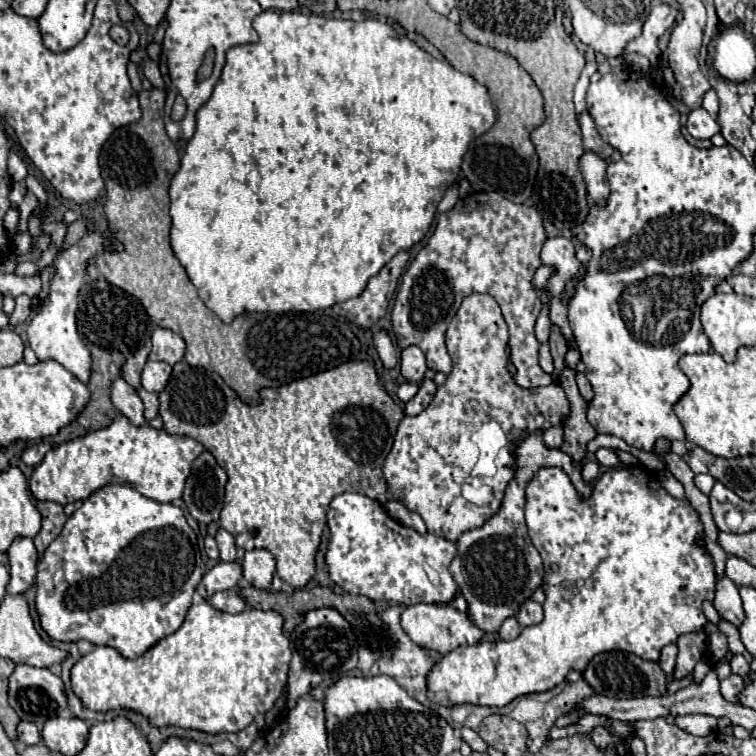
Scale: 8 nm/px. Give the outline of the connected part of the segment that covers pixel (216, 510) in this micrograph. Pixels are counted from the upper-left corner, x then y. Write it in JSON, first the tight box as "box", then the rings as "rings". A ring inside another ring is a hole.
{"box":[182,452,228,524],"rings":[[[204,452],[196,458],[182,496],[192,518],[204,524],[218,520],[226,482],[228,474],[218,466],[210,452]]]}

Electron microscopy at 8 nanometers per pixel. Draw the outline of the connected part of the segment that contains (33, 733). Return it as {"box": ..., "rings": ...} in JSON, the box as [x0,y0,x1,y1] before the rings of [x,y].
{"box":[18,722,42,746],"rings":[[[20,722],[18,724],[18,740],[26,746],[32,746],[32,744],[38,744],[42,738],[40,738],[40,730],[32,724],[32,722]]]}

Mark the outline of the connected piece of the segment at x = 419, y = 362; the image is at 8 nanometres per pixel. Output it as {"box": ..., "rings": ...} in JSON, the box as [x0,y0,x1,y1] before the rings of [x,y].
{"box":[400,346,426,382],"rings":[[[408,346],[406,350],[402,350],[402,358],[400,358],[400,366],[402,366],[402,376],[408,382],[422,382],[424,380],[424,372],[426,372],[426,358],[422,354],[420,348],[416,346]]]}

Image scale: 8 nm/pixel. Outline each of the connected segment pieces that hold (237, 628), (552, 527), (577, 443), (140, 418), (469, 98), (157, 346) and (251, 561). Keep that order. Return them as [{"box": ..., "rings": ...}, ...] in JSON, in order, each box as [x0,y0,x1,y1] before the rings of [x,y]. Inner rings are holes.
[{"box":[72,600,290,734],"rings":[[[198,600],[190,606],[184,624],[176,630],[176,634],[160,640],[156,646],[152,646],[144,656],[136,658],[136,660],[128,660],[124,656],[120,656],[118,650],[110,648],[110,646],[98,646],[96,650],[92,650],[90,654],[82,656],[74,668],[72,668],[72,688],[76,692],[76,696],[82,700],[82,704],[90,710],[96,712],[108,712],[108,710],[116,710],[116,708],[128,708],[128,710],[136,710],[140,714],[144,714],[152,726],[178,726],[178,728],[192,728],[192,730],[202,730],[208,734],[220,734],[220,732],[240,732],[246,726],[250,726],[256,718],[256,714],[266,714],[268,710],[274,708],[276,700],[280,698],[280,694],[284,692],[284,684],[286,684],[286,676],[288,676],[288,664],[290,664],[290,648],[288,648],[288,638],[284,636],[284,618],[274,612],[274,610],[256,610],[256,608],[246,608],[242,614],[228,614],[228,612],[220,612],[216,610],[212,604],[208,604],[206,600]]]},{"box":[428,466,716,706],"rings":[[[616,466],[606,470],[594,484],[592,484],[592,496],[590,498],[580,498],[580,494],[576,492],[576,488],[572,486],[568,474],[564,474],[564,470],[560,468],[544,468],[538,470],[532,480],[526,486],[526,524],[528,524],[528,536],[532,540],[532,544],[536,546],[536,550],[540,552],[542,560],[544,560],[544,592],[546,592],[546,602],[544,602],[544,620],[536,626],[528,626],[522,630],[522,634],[516,640],[504,642],[504,640],[496,640],[496,642],[478,642],[472,646],[460,646],[452,652],[448,652],[436,666],[434,670],[428,674],[428,698],[436,704],[442,706],[456,706],[456,704],[480,704],[480,706],[506,706],[510,704],[514,698],[518,696],[526,696],[526,694],[538,694],[538,692],[546,692],[552,690],[554,686],[558,686],[560,682],[566,680],[570,670],[578,670],[584,672],[588,662],[600,654],[600,652],[610,652],[610,650],[622,650],[622,652],[634,652],[636,656],[648,660],[648,662],[658,662],[660,658],[660,650],[668,644],[676,644],[678,638],[682,634],[692,634],[696,630],[704,630],[706,626],[706,616],[702,612],[702,602],[704,600],[714,600],[714,590],[716,590],[716,574],[714,574],[714,560],[710,556],[710,552],[706,550],[706,546],[700,544],[700,538],[704,536],[704,528],[700,522],[698,512],[692,508],[692,504],[684,498],[684,500],[676,500],[674,496],[670,496],[658,474],[650,474],[652,470],[644,468],[644,466]],[[582,578],[584,586],[578,594],[572,594],[572,588],[564,588],[562,582],[566,580],[570,586],[574,586],[574,582]]]},{"box":[560,368,596,462],"rings":[[[564,368],[564,372],[560,374],[560,386],[564,388],[570,402],[570,416],[564,420],[564,442],[560,450],[572,456],[572,460],[582,462],[586,458],[586,442],[596,438],[596,430],[586,420],[586,408],[588,408],[588,402],[594,398],[594,392],[584,374],[580,372],[576,374],[574,370],[568,370],[568,368]]]},{"box":[112,378,146,426],"rings":[[[124,378],[114,380],[112,384],[112,404],[124,414],[134,426],[146,424],[144,420],[144,404],[142,398],[138,396],[138,390],[134,386],[128,386]]]},{"box":[170,10,494,322],"rings":[[[266,10],[262,14],[258,14],[252,22],[254,30],[260,34],[258,42],[256,44],[244,44],[244,46],[234,46],[226,52],[226,66],[222,70],[222,76],[210,96],[210,100],[198,110],[196,114],[196,132],[192,136],[192,140],[188,142],[186,146],[186,154],[180,162],[180,170],[176,172],[176,176],[172,178],[172,184],[170,184],[170,216],[172,216],[172,232],[170,232],[170,238],[172,238],[172,250],[176,254],[176,258],[182,262],[182,266],[186,268],[192,284],[196,286],[198,290],[198,296],[204,300],[204,304],[216,312],[222,322],[232,322],[232,318],[240,316],[240,314],[246,314],[246,312],[276,312],[276,314],[282,314],[282,312],[316,312],[316,310],[324,310],[324,308],[330,308],[338,302],[344,302],[344,300],[350,300],[350,298],[356,298],[364,292],[368,280],[372,276],[376,276],[398,252],[402,250],[410,250],[414,244],[418,244],[426,232],[430,230],[430,224],[434,220],[434,214],[436,214],[436,206],[444,194],[444,190],[456,182],[458,178],[458,172],[460,172],[460,164],[462,164],[462,158],[468,150],[468,144],[488,132],[494,124],[494,106],[492,106],[492,98],[488,94],[488,90],[478,84],[472,76],[468,74],[462,74],[458,72],[456,68],[452,68],[446,60],[436,60],[432,58],[428,52],[424,52],[422,48],[418,48],[414,42],[410,42],[406,36],[398,36],[392,32],[392,28],[388,24],[382,24],[378,20],[362,20],[362,22],[352,22],[352,20],[336,20],[336,18],[324,18],[324,16],[314,16],[314,14],[302,14],[302,12],[272,12],[272,10]]]},{"box":[150,328,186,366],"rings":[[[156,328],[152,332],[150,360],[162,360],[162,362],[168,362],[170,366],[174,366],[176,362],[180,362],[184,358],[184,352],[186,352],[186,344],[184,344],[182,336],[174,334],[172,330],[166,330],[166,328]]]},{"box":[242,550,276,588],"rings":[[[250,550],[242,560],[244,584],[254,588],[270,588],[272,576],[276,572],[276,560],[268,550]]]}]

